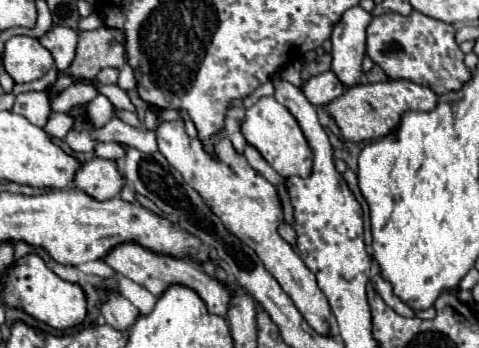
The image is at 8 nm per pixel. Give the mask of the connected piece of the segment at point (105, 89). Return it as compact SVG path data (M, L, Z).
M111 84L111 86L99 86L99 92L105 94L105 96L115 104L117 110L135 112L135 106L133 106L133 102L129 100L127 92L123 92L119 86L115 86L115 84Z

